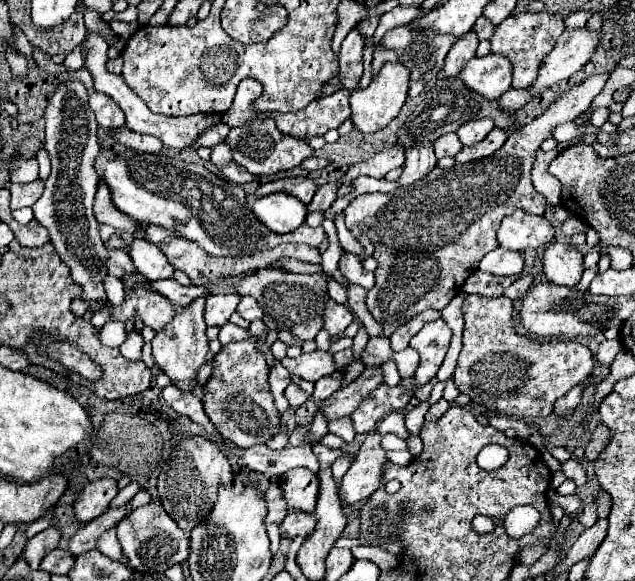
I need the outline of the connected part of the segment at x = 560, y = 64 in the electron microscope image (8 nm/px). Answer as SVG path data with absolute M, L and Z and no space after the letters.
M585 27L565 29L553 51L545 57L543 65L539 67L539 77L531 85L533 95L539 95L553 83L569 79L579 69L583 69L591 55L595 53L595 49L599 47L601 33L603 31L591 31Z

